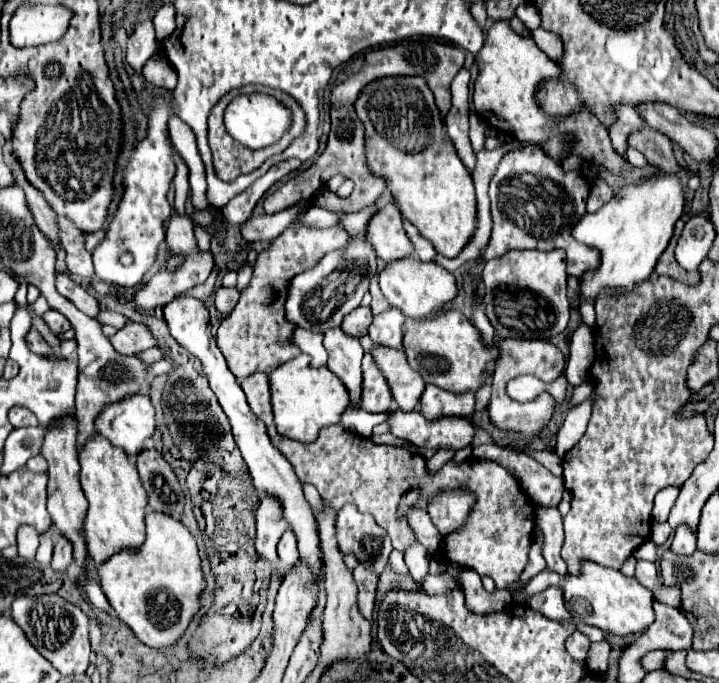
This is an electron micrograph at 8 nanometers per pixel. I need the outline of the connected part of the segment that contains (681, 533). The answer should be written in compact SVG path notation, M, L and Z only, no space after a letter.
M680 525L674 531L674 539L672 539L670 551L674 555L692 555L696 551L696 535L688 527Z

